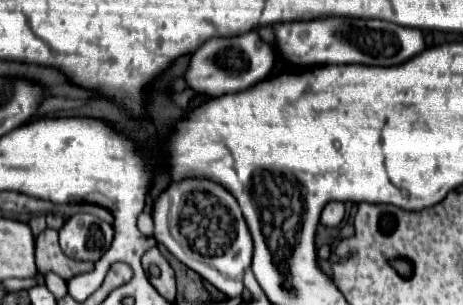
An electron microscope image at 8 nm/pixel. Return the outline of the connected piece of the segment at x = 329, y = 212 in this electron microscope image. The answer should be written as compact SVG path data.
M331 201L331 203L325 205L325 209L323 209L323 213L321 213L321 223L327 225L327 227L337 227L337 225L341 223L343 215L345 215L343 203Z

